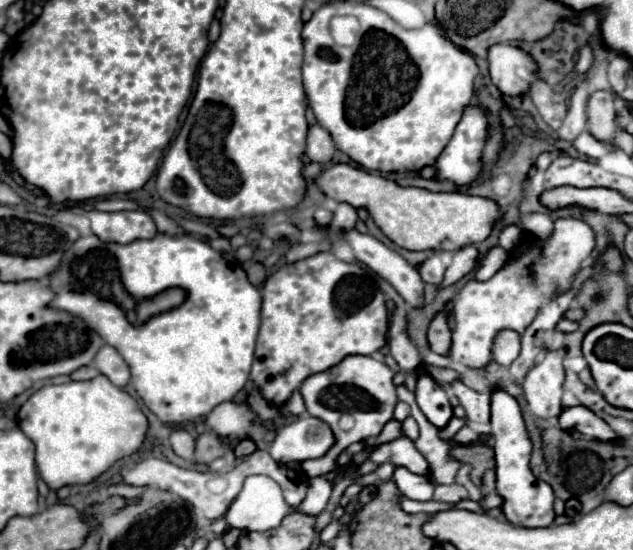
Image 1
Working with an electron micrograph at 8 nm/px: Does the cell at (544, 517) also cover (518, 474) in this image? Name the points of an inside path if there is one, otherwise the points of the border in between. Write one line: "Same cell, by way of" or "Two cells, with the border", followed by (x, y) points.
Same cell, by way of (544, 520), (523, 521)

